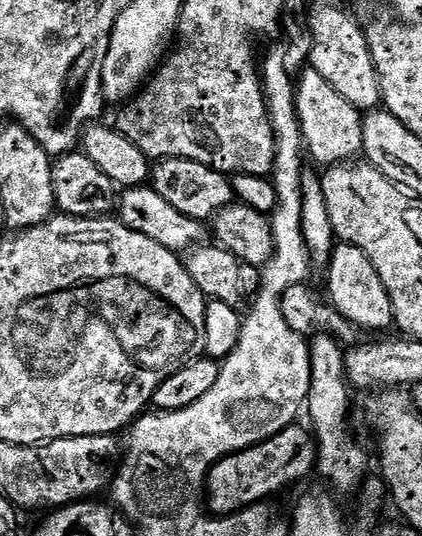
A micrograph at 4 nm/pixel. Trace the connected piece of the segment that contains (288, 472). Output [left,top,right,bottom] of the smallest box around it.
[204,424,318,516]

